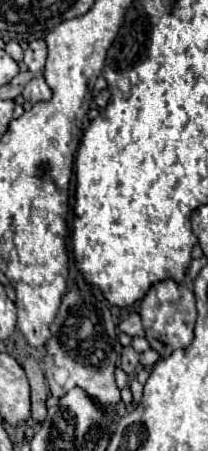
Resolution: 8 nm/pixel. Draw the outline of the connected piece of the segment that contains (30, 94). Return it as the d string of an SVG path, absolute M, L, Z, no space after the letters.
M36 75L26 87L24 87L24 93L22 97L30 103L38 103L38 101L48 101L52 97L52 89L46 85L44 77L42 75Z

